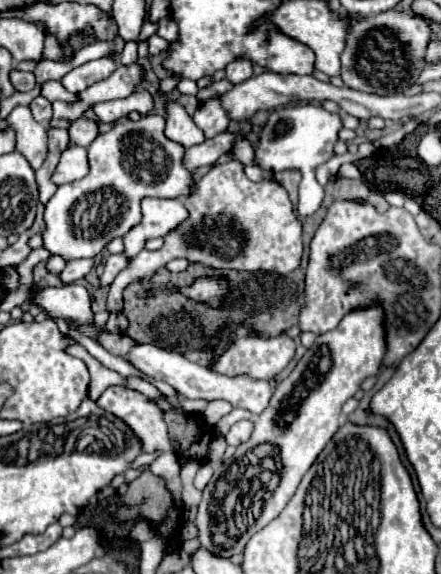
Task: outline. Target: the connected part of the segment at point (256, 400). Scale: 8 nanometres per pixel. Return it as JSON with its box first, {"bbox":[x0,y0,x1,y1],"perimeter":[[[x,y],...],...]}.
{"bbox":[100,331,272,413],"perimeter":[[[102,331],[100,333],[100,345],[110,351],[112,355],[120,355],[124,359],[130,359],[130,363],[142,371],[142,375],[150,377],[150,379],[160,379],[166,381],[168,385],[172,385],[180,395],[184,395],[186,399],[206,399],[206,401],[214,401],[214,399],[222,399],[232,403],[232,407],[238,409],[248,409],[252,413],[262,413],[272,397],[272,387],[270,381],[266,379],[250,379],[250,375],[218,375],[206,367],[200,367],[198,363],[188,361],[184,355],[174,353],[174,351],[166,351],[154,345],[138,345],[134,343],[128,335],[124,333],[110,333],[110,331]]]}

